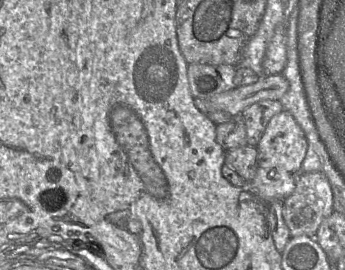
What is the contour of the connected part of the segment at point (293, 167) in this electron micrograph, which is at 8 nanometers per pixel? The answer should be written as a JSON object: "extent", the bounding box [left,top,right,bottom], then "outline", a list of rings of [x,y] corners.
{"extent":[248,110,307,202],"outline":[[[282,110],[270,119],[256,148],[257,171],[248,185],[267,202],[283,201],[294,191],[297,179],[303,173],[302,163],[307,152],[304,131],[288,111]]]}

